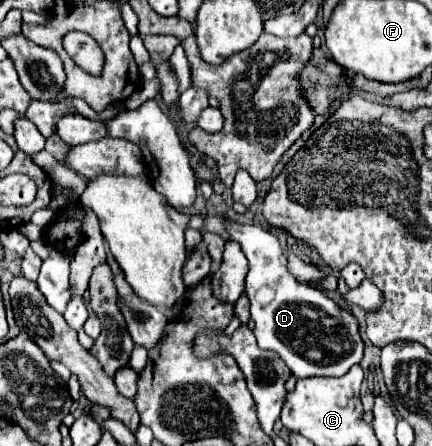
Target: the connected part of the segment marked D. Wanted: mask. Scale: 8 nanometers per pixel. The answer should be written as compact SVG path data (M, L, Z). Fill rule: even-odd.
M228 216L222 222L228 230L228 240L240 244L250 264L245 293L250 300L252 320L256 322L254 336L258 346L274 350L296 378L344 376L354 364L360 364L364 342L358 334L356 318L322 290L300 282L288 270L288 256L274 234L260 226L238 224ZM340 316L342 320L338 320Z

